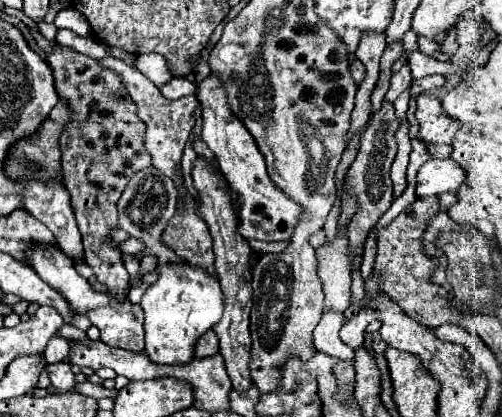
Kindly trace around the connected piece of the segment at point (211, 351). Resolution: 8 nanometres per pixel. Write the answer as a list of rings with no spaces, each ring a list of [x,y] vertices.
[[[213,330],[205,332],[205,336],[201,336],[201,340],[197,342],[197,356],[199,358],[207,358],[207,356],[215,356],[219,352],[219,340],[217,334]]]

